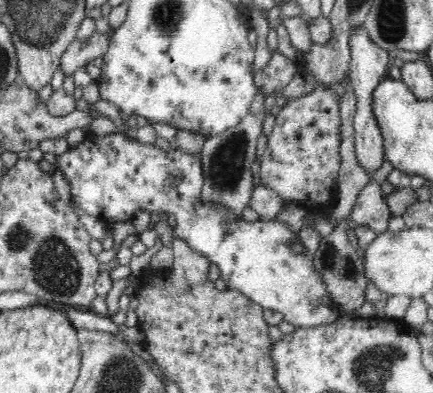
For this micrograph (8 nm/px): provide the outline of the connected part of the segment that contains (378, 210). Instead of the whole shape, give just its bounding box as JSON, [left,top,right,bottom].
[351,181,391,233]

